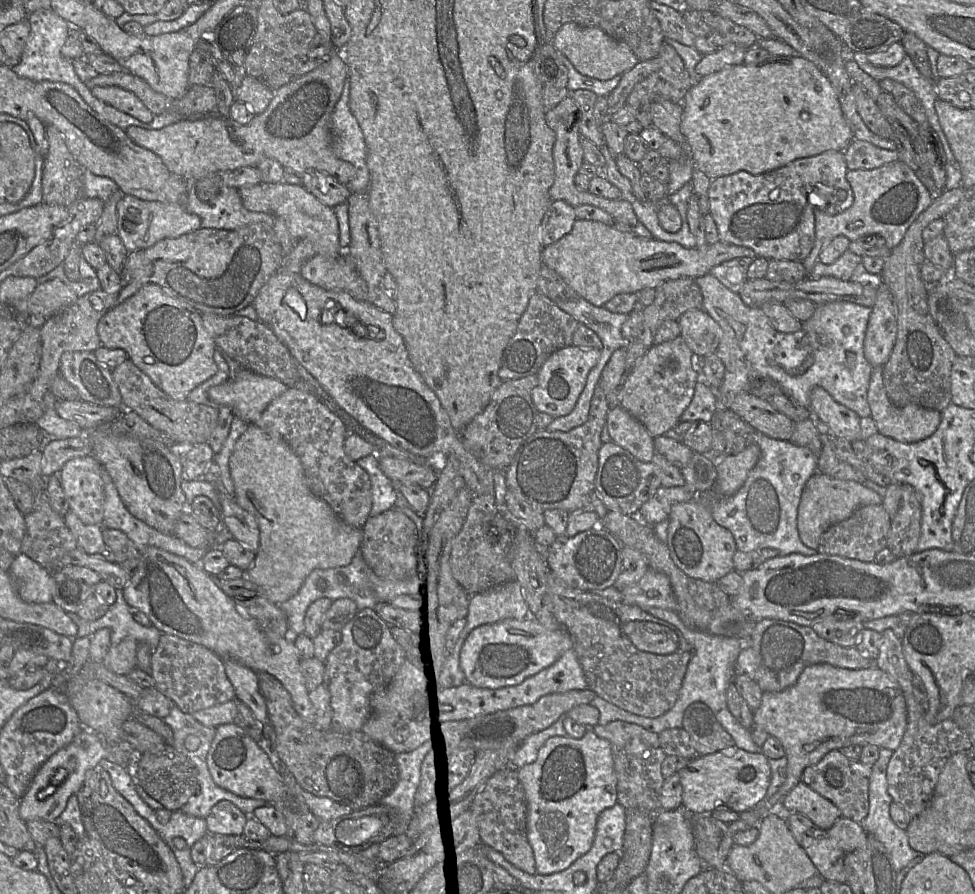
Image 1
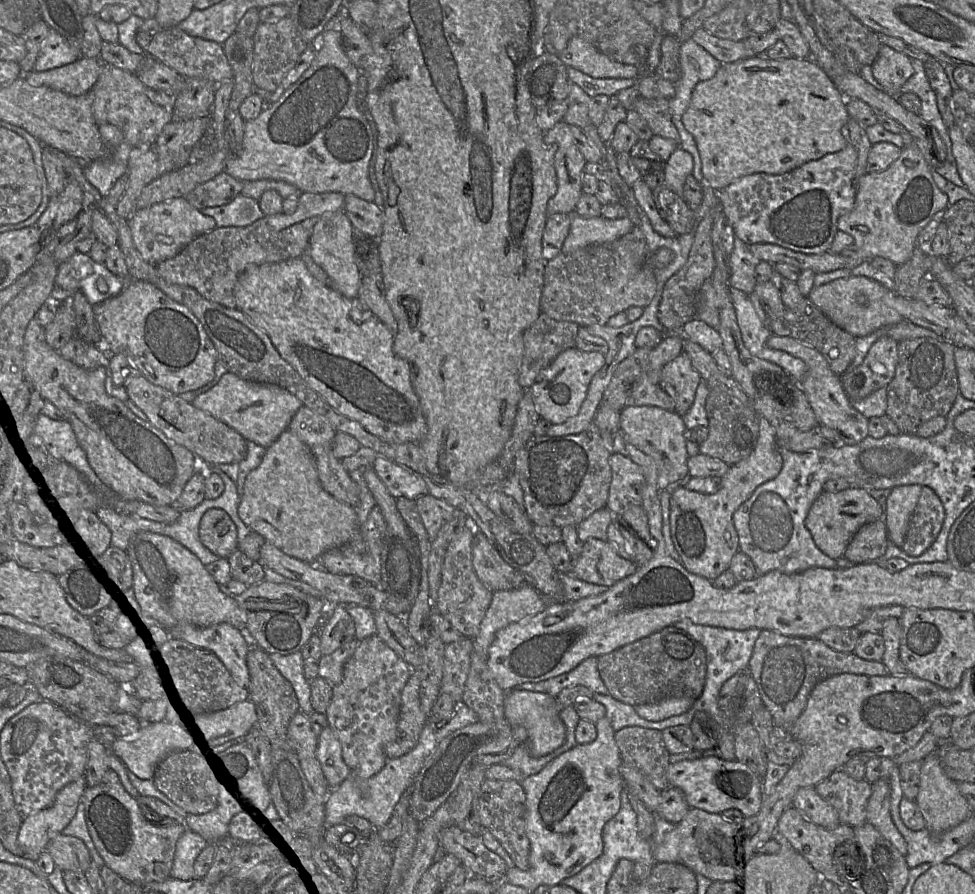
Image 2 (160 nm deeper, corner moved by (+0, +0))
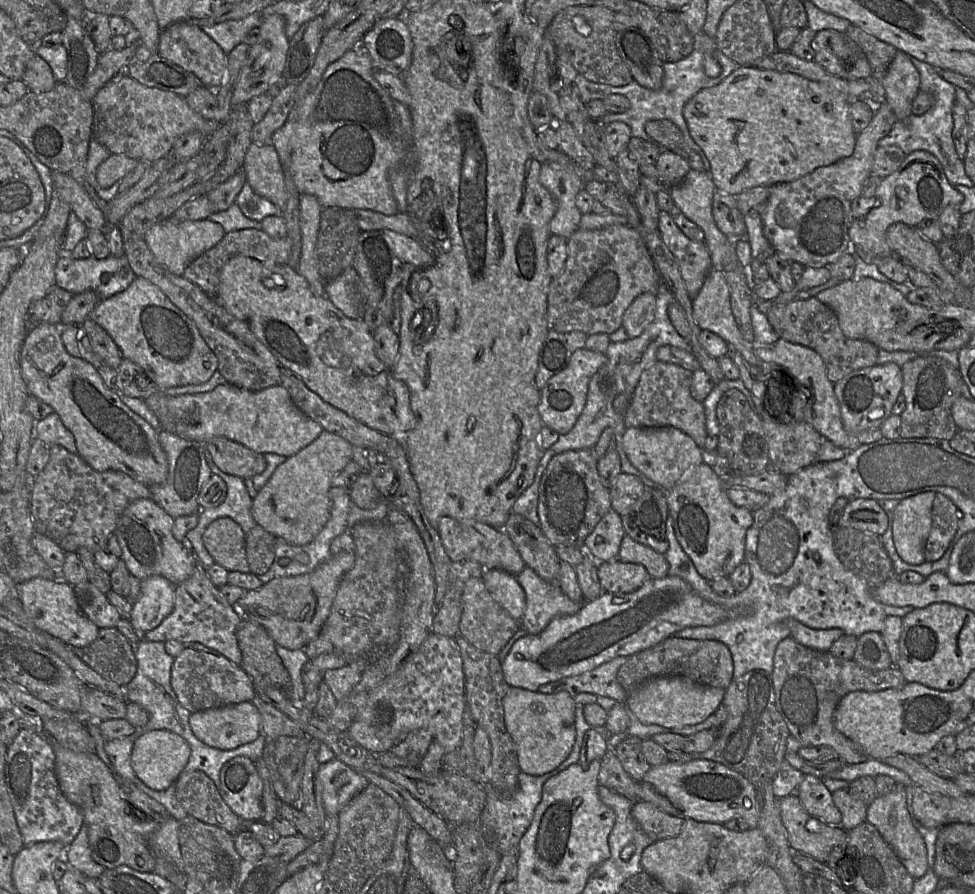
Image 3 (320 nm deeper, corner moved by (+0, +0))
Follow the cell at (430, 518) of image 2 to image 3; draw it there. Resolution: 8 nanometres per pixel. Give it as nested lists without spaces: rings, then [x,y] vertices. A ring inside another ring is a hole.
[[[449,516],[440,518],[437,531],[452,562],[474,561],[484,570],[503,570],[517,576],[526,567],[512,540],[502,529],[478,521],[459,521]]]

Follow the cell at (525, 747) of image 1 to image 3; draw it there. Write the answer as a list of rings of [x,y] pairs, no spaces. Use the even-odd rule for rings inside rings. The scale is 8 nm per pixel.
[[[576,704],[575,708],[576,739],[573,748],[569,756],[555,770],[540,776],[533,776],[521,771],[518,776],[517,788],[512,793],[502,793],[491,785],[486,785],[486,802],[478,823],[486,840],[494,838],[495,848],[501,856],[517,852],[518,843],[530,825],[535,809],[541,801],[543,784],[571,764],[578,763],[584,734],[592,728],[585,720],[583,706],[583,704]]]

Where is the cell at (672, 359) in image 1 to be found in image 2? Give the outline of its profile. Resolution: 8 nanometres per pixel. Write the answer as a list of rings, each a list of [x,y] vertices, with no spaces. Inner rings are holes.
[[[683,351],[663,367],[660,386],[673,399],[675,413],[683,417],[690,410],[701,381],[690,357]]]

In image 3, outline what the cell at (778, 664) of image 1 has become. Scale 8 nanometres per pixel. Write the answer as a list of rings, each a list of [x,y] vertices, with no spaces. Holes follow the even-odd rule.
[[[787,637],[777,645],[771,677],[776,707],[800,746],[829,746],[836,751],[838,760],[844,764],[862,763],[871,758],[835,727],[833,716],[841,699],[853,691],[874,692],[902,688],[907,683],[896,666],[870,670],[860,666],[855,660],[837,658],[830,651],[806,647],[793,637]]]

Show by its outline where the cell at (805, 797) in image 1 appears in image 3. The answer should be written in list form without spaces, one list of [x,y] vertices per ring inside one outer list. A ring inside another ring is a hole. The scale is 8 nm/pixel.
[[[805,775],[796,795],[804,808],[824,824],[841,826],[842,815],[832,799],[832,793],[824,785],[823,779]]]

